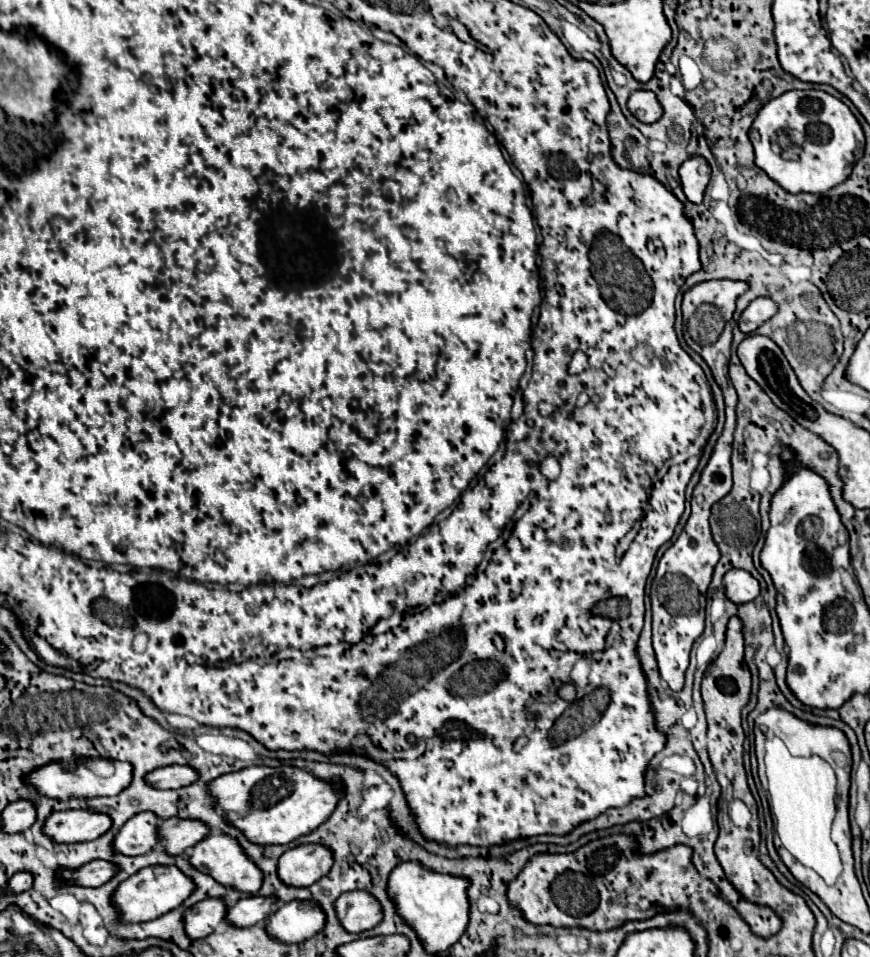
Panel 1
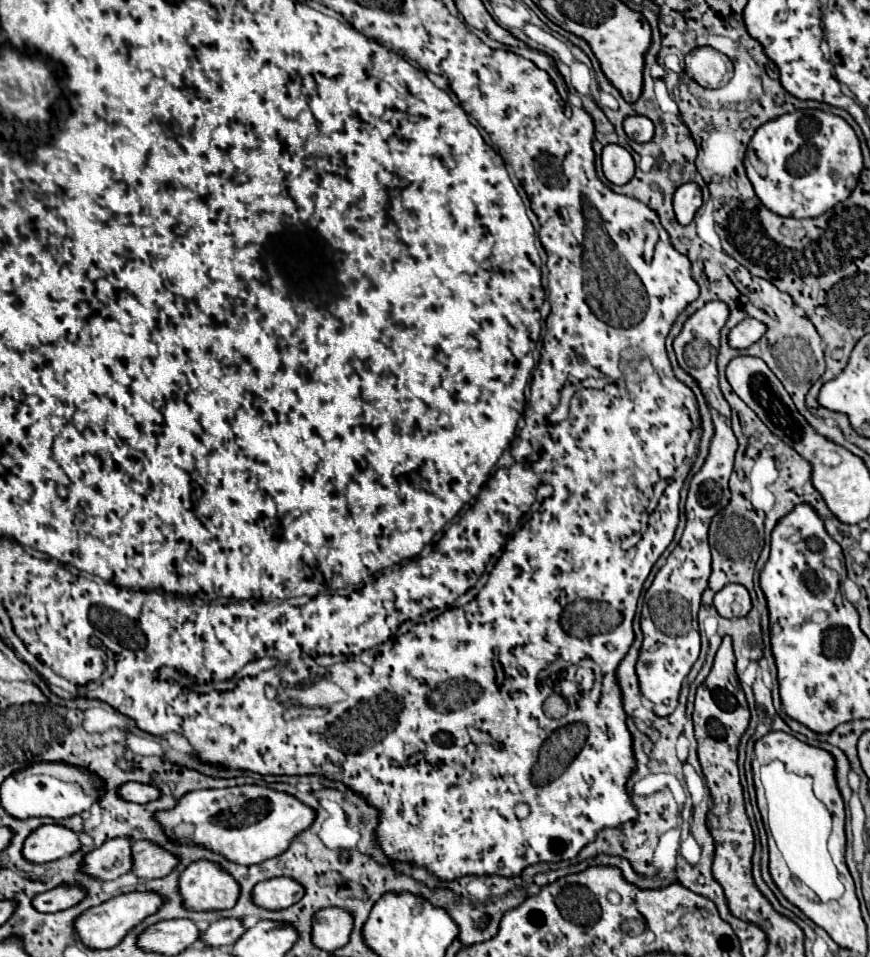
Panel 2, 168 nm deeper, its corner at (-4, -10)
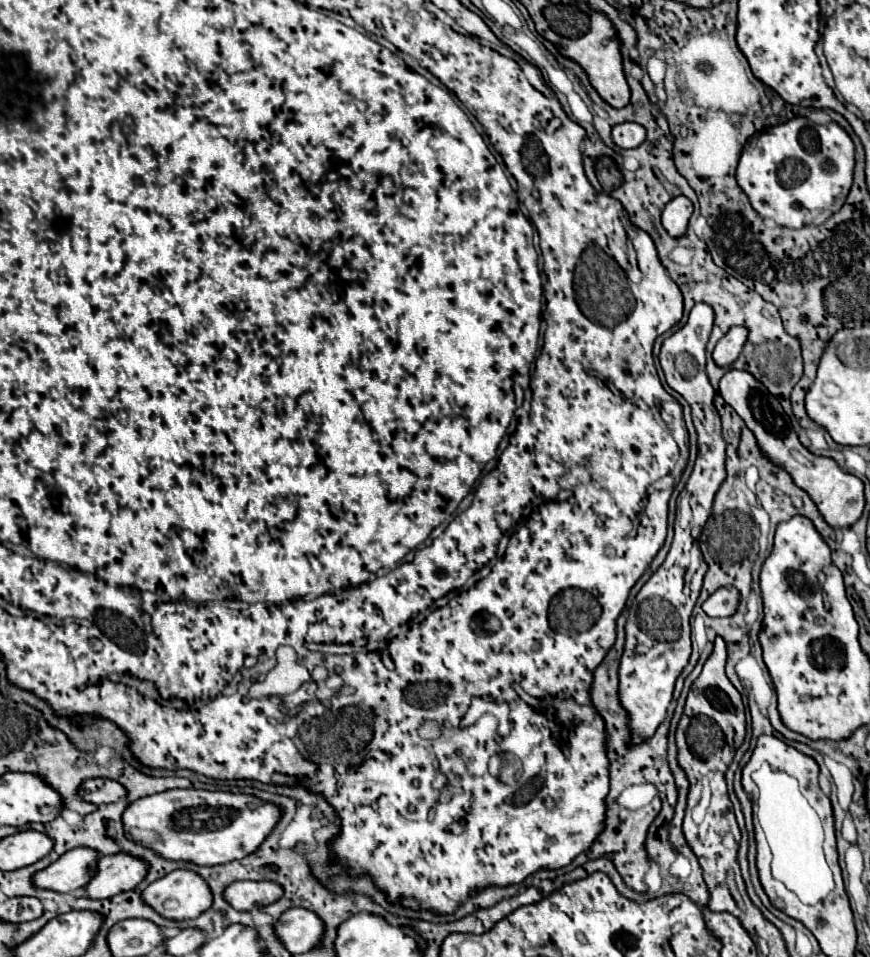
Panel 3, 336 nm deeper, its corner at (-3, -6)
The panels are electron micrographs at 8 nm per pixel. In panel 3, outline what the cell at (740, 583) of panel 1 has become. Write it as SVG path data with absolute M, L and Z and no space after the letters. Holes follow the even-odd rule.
M727 586L727 588L719 588L717 592L713 592L701 604L701 608L707 616L733 616L737 608L737 600L739 600L739 592L733 586Z

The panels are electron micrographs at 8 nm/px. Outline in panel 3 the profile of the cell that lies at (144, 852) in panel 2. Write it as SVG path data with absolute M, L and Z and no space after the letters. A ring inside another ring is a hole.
M127 854L101 856L95 876L85 886L85 898L103 900L131 890L143 880L143 874L147 874L147 866L139 858L127 858Z

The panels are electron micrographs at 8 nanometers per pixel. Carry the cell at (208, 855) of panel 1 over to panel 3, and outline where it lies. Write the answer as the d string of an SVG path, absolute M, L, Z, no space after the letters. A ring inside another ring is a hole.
M173 870L161 880L155 880L143 890L141 900L169 920L197 918L213 902L207 882L191 870Z

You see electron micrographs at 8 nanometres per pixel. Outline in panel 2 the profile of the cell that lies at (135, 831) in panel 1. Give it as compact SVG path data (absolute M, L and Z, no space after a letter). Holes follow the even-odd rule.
M112 838L84 856L84 870L100 880L116 880L132 870L132 840Z

